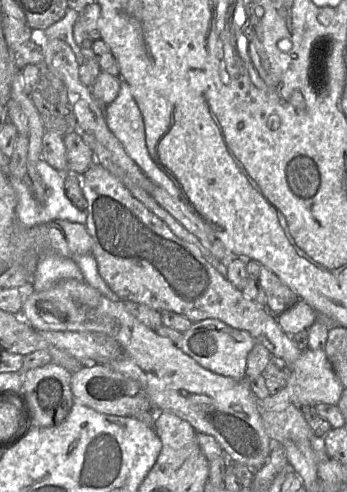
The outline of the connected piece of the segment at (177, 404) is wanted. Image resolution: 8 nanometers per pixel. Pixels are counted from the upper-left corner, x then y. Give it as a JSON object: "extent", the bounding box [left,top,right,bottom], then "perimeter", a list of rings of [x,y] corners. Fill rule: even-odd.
{"extent":[20,279,273,470],"perimeter":[[[65,279],[49,289],[33,290],[26,297],[20,316],[37,331],[94,331],[114,338],[122,347],[122,354],[114,361],[104,364],[136,380],[146,392],[153,410],[171,412],[190,423],[196,432],[213,436],[230,462],[241,463],[255,470],[268,460],[273,441],[264,428],[256,396],[249,384],[249,379],[264,373],[272,357],[270,351],[261,343],[255,343],[247,356],[245,379],[236,380],[216,374],[199,365],[169,338],[160,336],[155,330],[141,323],[122,303],[112,301],[85,280]]]}

